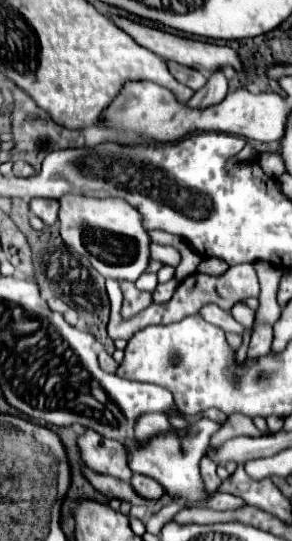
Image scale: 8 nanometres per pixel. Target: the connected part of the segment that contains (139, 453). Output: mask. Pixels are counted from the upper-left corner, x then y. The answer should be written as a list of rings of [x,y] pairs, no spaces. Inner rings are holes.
[[[201,417],[199,421],[195,421],[193,425],[189,425],[181,435],[179,435],[179,433],[157,435],[155,439],[149,439],[149,441],[145,441],[145,443],[139,443],[137,439],[131,439],[131,441],[125,443],[125,445],[129,445],[129,447],[127,447],[127,451],[129,451],[129,469],[131,469],[133,473],[149,475],[149,477],[155,479],[157,483],[161,483],[161,487],[163,487],[169,495],[177,497],[183,505],[189,505],[189,503],[193,503],[193,501],[197,501],[197,499],[201,499],[201,497],[205,495],[203,483],[201,483],[201,475],[199,475],[199,461],[201,461],[201,457],[205,455],[205,451],[207,451],[207,447],[209,447],[209,439],[211,439],[211,435],[213,435],[217,429],[219,429],[219,425],[217,425],[215,421],[207,419],[207,417]],[[173,435],[179,435],[181,451],[173,451]]]

